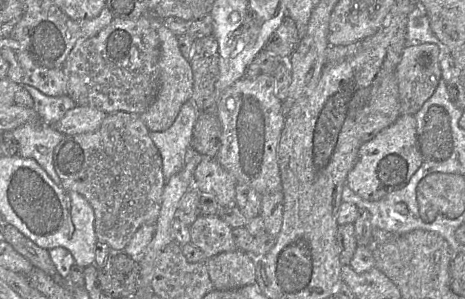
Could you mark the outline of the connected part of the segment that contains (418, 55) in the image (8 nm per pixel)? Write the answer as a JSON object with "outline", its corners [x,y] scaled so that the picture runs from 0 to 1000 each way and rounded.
{"outline":[[[935,144],[873,151],[849,234],[862,385],[892,385],[929,321],[951,261],[946,201]]]}

